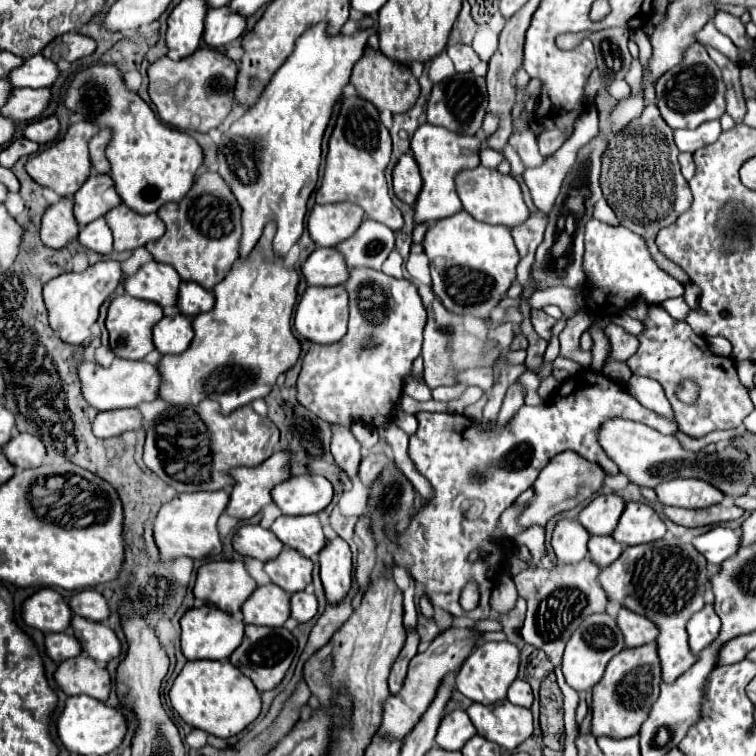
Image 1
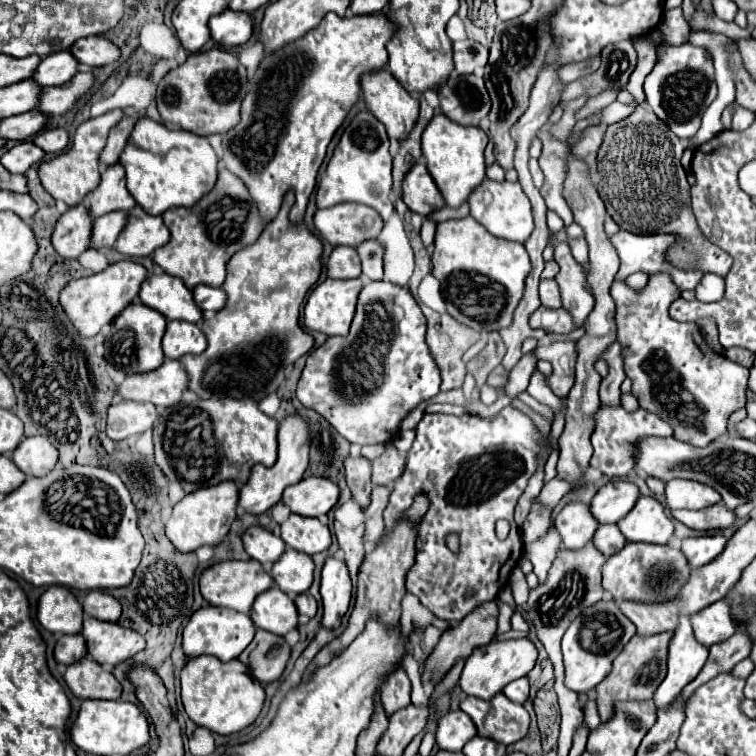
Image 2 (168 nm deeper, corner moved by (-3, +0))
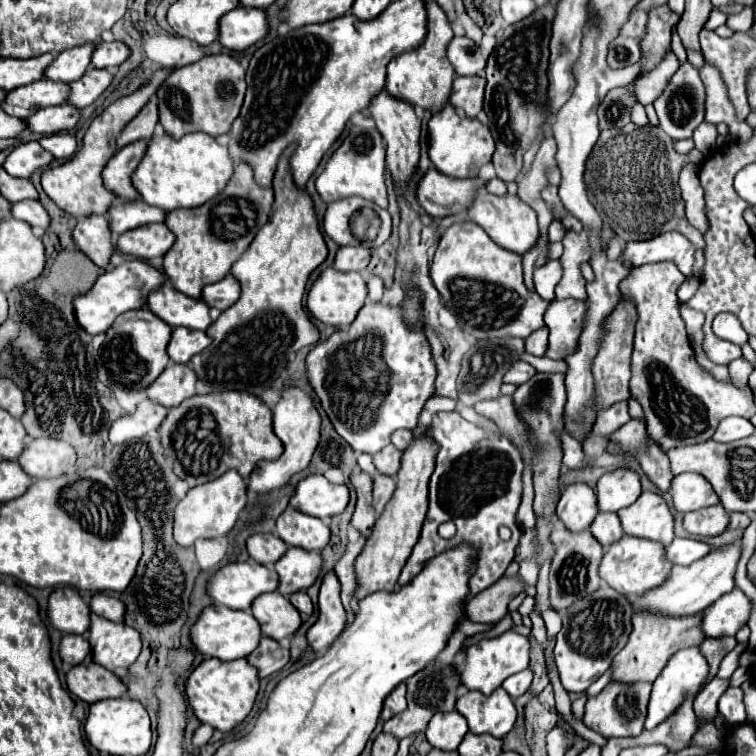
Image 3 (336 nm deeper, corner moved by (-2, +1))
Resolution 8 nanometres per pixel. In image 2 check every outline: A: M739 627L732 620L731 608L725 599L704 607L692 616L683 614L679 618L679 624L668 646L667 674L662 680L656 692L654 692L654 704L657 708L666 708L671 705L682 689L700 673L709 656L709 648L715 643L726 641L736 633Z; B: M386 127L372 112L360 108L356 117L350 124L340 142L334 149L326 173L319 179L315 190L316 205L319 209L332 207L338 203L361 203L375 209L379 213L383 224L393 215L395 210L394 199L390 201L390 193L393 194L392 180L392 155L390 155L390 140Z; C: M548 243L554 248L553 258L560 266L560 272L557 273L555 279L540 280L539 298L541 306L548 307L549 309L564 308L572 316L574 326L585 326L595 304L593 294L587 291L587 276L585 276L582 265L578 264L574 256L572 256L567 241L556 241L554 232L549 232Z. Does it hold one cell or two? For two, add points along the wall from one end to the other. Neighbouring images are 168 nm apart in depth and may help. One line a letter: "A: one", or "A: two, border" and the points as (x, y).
A: two, border (690, 616), (689, 619), (694, 637), (708, 648)
B: one
C: two, border (555, 279), (560, 289), (563, 307)

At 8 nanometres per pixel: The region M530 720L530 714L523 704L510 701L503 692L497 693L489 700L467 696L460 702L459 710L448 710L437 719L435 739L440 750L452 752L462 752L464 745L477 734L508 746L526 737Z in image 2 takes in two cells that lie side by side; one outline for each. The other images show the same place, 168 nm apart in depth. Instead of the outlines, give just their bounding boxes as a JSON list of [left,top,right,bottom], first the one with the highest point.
[[459,692,530,746],[435,710,477,752]]

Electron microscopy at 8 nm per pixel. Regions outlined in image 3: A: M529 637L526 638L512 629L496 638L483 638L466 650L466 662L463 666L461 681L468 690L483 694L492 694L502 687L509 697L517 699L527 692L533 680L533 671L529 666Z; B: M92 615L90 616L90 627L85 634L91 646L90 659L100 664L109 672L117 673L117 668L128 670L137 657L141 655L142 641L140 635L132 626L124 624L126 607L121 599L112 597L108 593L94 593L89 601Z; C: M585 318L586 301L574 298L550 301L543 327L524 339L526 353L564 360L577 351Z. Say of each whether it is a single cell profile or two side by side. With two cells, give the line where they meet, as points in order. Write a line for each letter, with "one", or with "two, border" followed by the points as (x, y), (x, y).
A: two, border (527, 669), (521, 669), (512, 673), (500, 684), (501, 686)
B: two, border (92, 613), (112, 621), (123, 622)
C: two, border (544, 324), (548, 330), (544, 354)

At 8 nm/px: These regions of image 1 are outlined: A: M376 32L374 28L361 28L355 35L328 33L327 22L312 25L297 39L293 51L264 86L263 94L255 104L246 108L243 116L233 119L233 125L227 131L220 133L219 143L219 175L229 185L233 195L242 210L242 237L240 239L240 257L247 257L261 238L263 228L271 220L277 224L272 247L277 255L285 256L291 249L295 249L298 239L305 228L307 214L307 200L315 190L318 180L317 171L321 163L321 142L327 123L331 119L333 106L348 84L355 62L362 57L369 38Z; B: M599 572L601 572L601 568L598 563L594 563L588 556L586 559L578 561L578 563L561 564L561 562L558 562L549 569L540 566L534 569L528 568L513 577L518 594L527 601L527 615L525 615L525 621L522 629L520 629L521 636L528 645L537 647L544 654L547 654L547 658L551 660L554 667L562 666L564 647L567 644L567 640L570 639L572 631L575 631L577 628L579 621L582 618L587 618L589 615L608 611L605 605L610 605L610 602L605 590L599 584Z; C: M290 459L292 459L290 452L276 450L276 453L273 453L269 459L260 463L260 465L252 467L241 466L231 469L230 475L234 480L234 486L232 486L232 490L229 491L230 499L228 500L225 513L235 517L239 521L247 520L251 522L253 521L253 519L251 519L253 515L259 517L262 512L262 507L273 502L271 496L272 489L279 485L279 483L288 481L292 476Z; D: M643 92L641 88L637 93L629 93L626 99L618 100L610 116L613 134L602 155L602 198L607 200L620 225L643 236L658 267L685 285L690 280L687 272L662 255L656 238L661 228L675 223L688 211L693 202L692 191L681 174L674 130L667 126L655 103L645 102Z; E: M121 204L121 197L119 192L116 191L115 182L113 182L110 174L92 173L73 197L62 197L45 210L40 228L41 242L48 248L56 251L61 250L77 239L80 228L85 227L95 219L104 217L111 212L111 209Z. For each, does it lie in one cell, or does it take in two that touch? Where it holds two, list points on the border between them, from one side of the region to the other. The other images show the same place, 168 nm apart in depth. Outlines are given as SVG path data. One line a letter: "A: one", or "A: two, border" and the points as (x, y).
A: one
B: one
C: one
D: two, border (645, 102), (642, 111), (638, 115), (613, 132)
E: two, border (73, 197), (73, 216), (80, 227)

